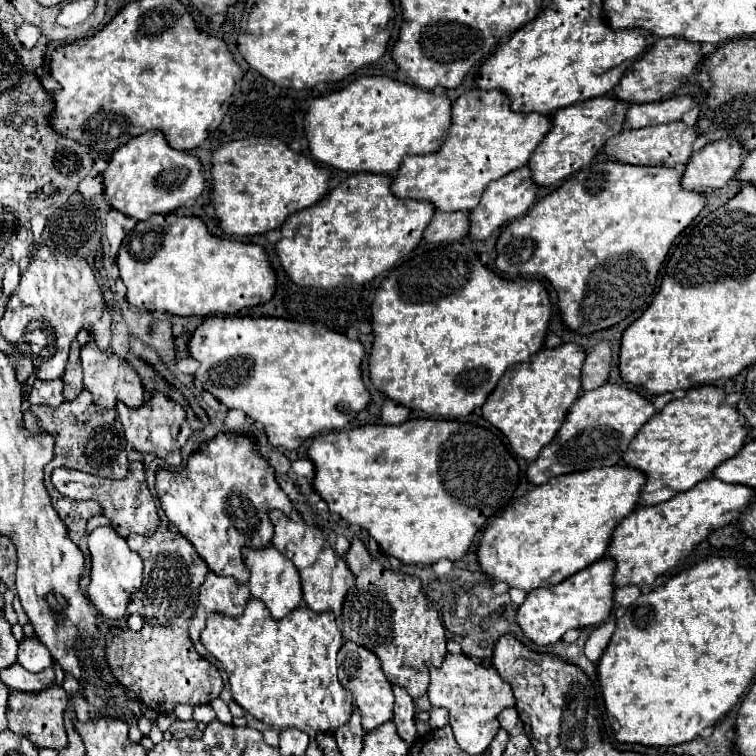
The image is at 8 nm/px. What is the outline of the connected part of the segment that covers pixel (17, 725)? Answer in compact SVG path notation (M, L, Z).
M51 686L39 694L11 692L9 694L9 708L7 708L11 732L29 738L37 748L51 748L51 750L59 752L67 746L67 732L63 728L65 708L67 708L67 694L59 686Z

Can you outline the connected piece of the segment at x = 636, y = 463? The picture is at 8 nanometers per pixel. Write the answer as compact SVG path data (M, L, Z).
M697 386L685 390L681 398L671 400L661 412L657 412L637 432L627 452L623 452L623 462L647 478L639 494L639 506L665 502L709 478L721 462L739 452L745 438L747 430L739 422L739 412L725 402L725 392L721 388Z

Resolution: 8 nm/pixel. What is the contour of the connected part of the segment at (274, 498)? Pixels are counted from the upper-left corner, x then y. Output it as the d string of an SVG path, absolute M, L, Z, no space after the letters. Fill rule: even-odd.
M217 434L205 442L179 472L159 470L157 494L169 522L195 546L209 570L217 576L231 576L239 584L249 578L241 550L245 546L265 548L271 544L269 512L281 510L287 516L293 512L291 500L279 488L273 468L261 458L253 440L237 434Z

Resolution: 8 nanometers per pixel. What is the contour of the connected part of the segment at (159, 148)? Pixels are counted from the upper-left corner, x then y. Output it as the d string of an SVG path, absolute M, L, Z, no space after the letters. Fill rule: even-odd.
M151 130L131 138L111 154L107 170L103 172L103 184L103 194L113 210L135 220L147 220L151 214L169 214L189 200L195 200L205 188L205 178L195 156L173 150L161 132Z

